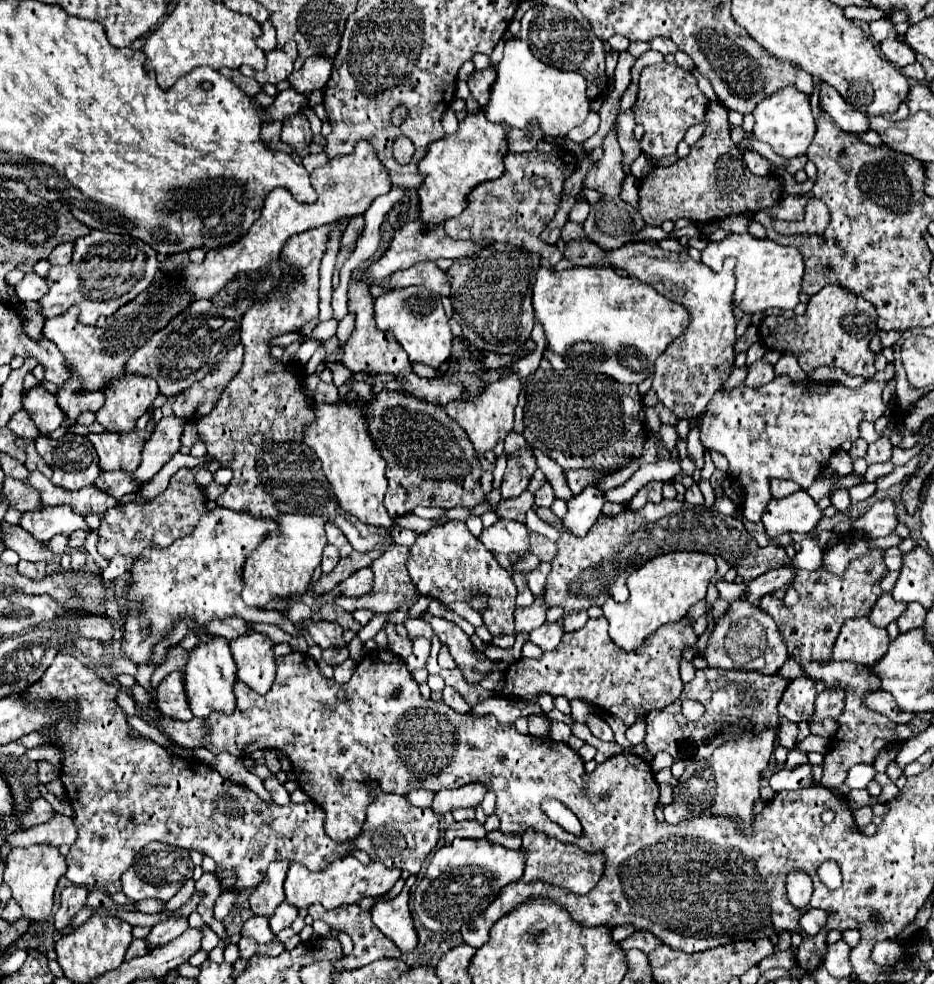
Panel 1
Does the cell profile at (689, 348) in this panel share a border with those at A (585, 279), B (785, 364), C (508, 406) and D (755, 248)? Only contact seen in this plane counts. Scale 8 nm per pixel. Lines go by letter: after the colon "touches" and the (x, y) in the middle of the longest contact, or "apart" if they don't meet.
A: touches (656, 291)
B: apart
C: apart
D: touches (734, 289)

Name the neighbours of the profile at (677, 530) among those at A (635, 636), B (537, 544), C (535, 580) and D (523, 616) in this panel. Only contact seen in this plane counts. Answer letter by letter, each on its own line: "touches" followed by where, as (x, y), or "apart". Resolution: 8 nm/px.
A: touches (642, 565)
B: touches (556, 553)
C: touches (546, 579)
D: touches (543, 602)

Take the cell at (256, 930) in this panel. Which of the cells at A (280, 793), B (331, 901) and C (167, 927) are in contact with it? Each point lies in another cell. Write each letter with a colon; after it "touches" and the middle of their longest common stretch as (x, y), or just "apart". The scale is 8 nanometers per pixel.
A: apart
B: apart
C: apart

